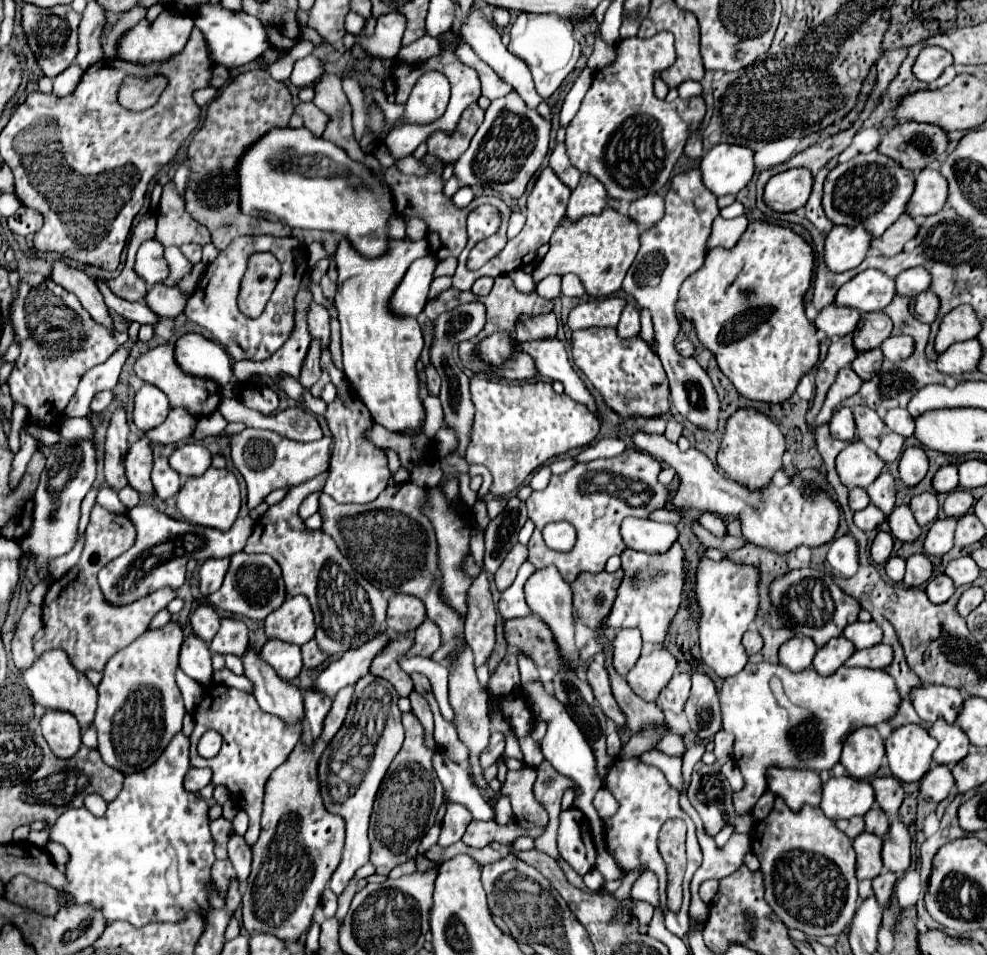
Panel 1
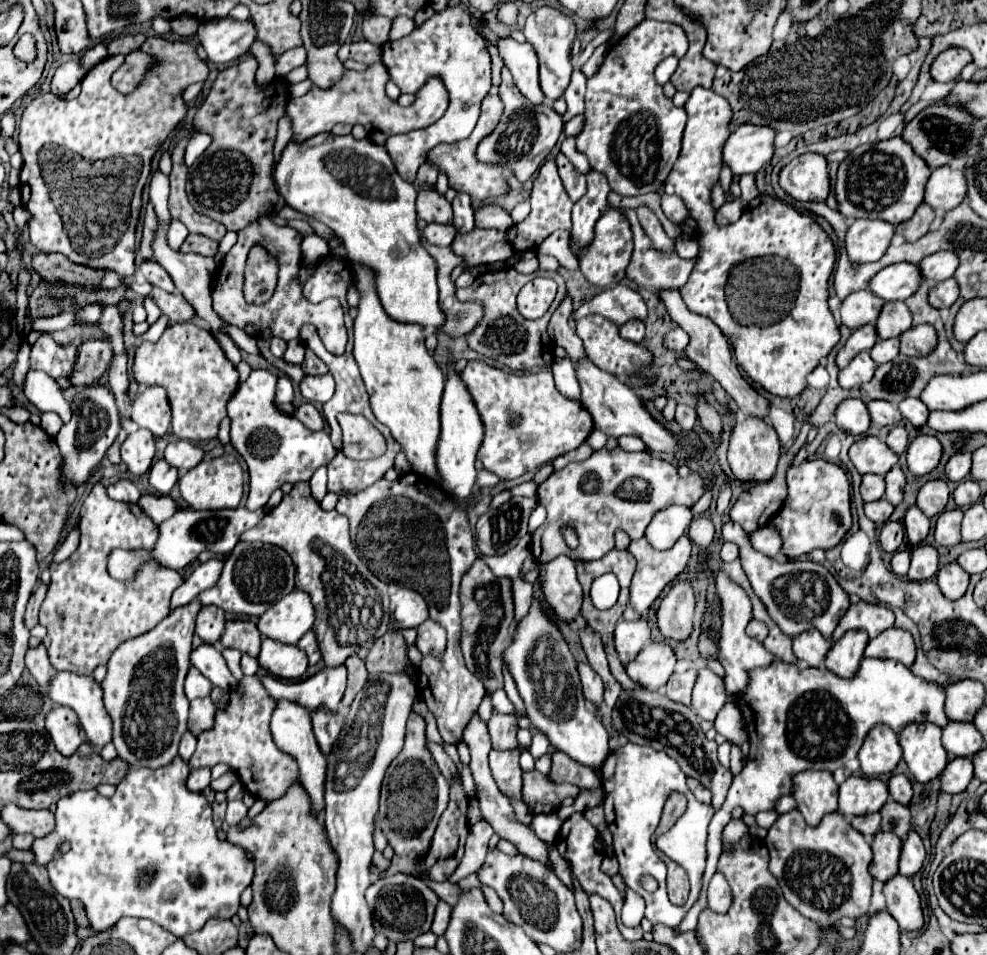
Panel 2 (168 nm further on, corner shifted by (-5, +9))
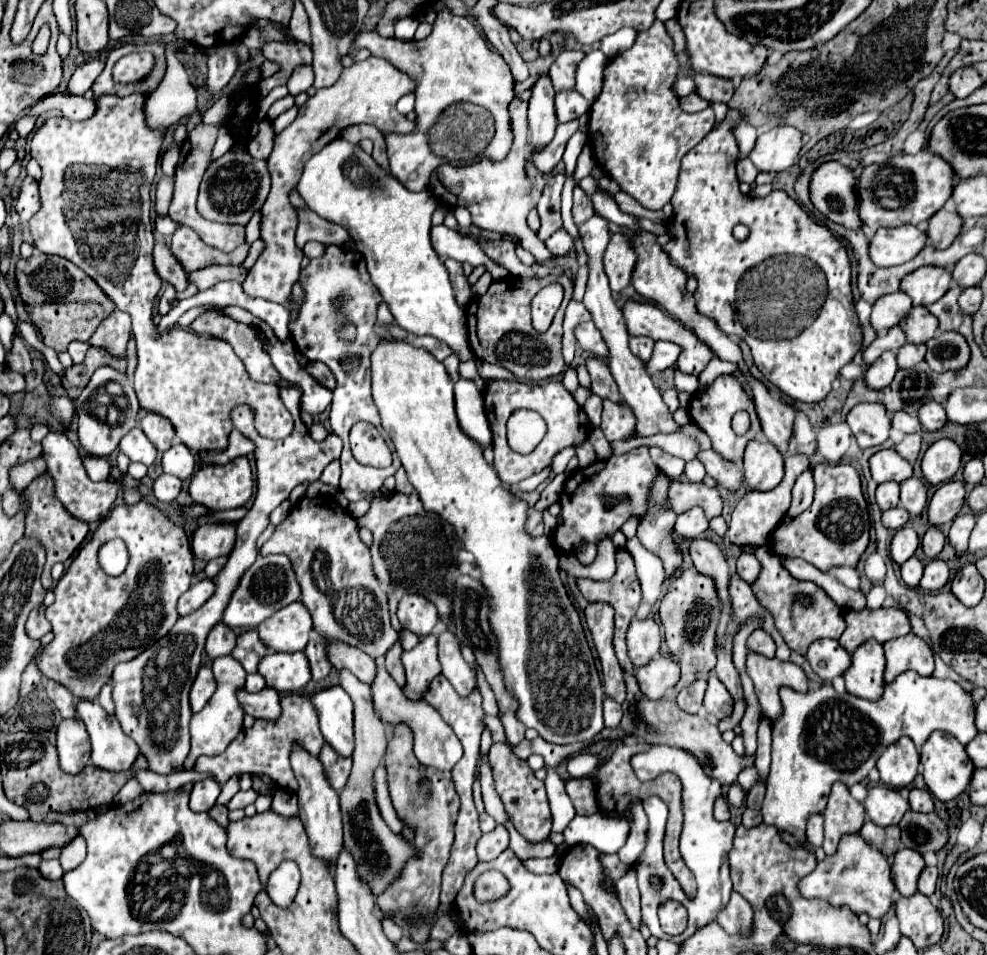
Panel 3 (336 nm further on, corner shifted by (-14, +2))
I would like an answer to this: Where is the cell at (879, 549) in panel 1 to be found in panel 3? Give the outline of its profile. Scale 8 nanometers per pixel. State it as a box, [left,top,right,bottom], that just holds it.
[890,527,918,565]

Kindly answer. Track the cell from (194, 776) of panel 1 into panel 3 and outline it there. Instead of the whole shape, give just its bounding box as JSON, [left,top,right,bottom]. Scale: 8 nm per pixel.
[190,779,220,811]

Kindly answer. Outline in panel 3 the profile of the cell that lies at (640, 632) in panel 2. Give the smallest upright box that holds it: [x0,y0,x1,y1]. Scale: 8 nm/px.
[626,619,660,667]

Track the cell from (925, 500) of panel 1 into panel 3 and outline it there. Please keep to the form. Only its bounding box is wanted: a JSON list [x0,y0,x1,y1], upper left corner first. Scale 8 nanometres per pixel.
[928,481,966,527]

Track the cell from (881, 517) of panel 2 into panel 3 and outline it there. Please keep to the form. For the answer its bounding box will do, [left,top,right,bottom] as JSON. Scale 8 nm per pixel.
[882,507,908,529]

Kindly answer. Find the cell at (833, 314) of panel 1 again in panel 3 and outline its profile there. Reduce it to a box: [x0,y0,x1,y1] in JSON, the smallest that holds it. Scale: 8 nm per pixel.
[870,291,912,333]

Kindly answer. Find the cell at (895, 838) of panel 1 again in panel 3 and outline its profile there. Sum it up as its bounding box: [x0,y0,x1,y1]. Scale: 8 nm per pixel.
[918,867,938,897]

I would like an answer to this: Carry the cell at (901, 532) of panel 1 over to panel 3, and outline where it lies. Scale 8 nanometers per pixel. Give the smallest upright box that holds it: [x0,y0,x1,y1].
[922,527,944,559]

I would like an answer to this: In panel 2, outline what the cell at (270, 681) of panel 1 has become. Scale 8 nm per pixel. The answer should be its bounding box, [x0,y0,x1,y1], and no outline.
[271,700,327,818]

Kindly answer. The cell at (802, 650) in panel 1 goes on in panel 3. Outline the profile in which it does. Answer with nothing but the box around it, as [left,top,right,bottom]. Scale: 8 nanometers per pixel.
[806,639,850,681]

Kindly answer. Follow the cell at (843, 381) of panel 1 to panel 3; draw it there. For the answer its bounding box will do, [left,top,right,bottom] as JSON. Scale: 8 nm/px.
[864,351,898,389]

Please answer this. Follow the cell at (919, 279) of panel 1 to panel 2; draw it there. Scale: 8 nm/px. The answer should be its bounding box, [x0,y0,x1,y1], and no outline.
[919,250,959,282]

